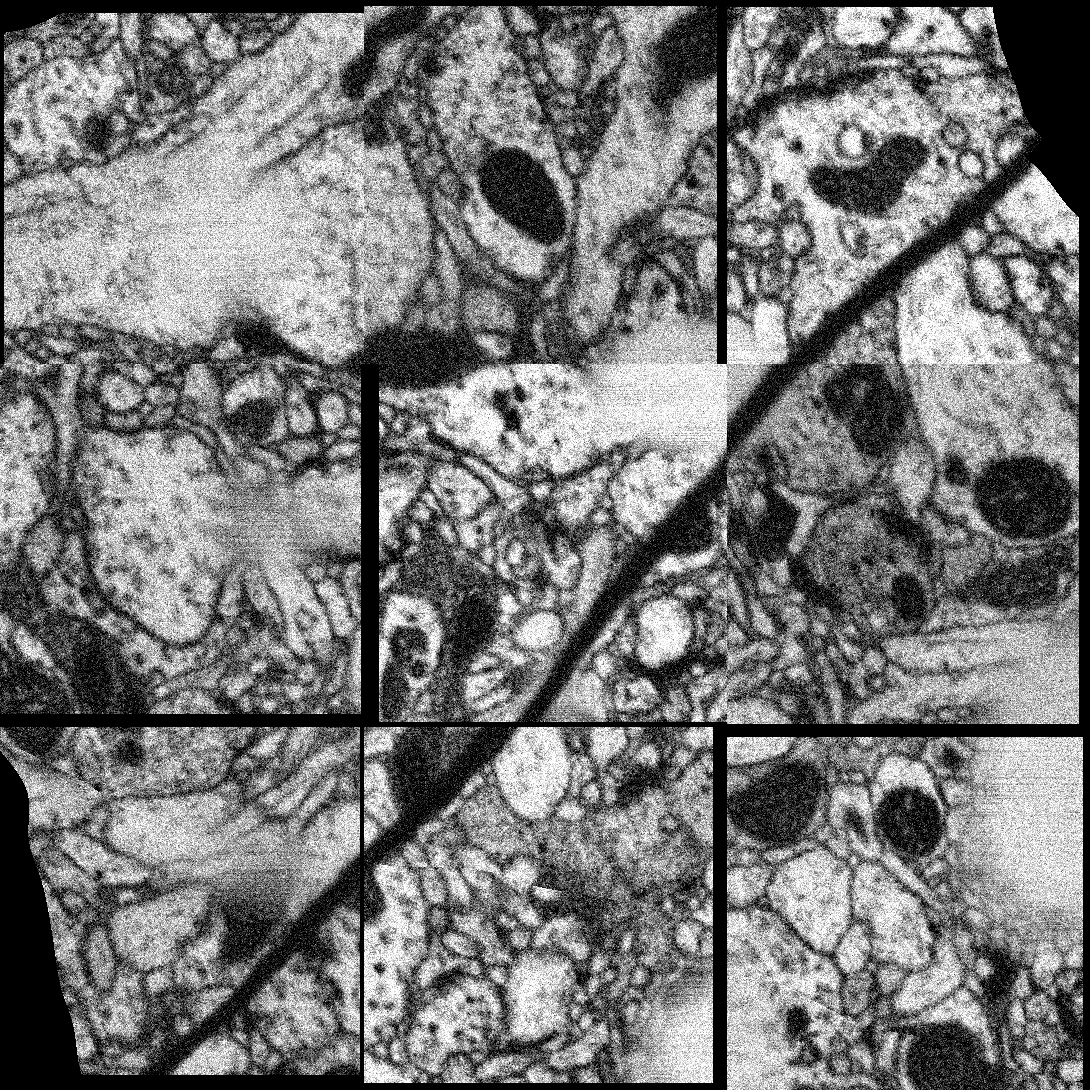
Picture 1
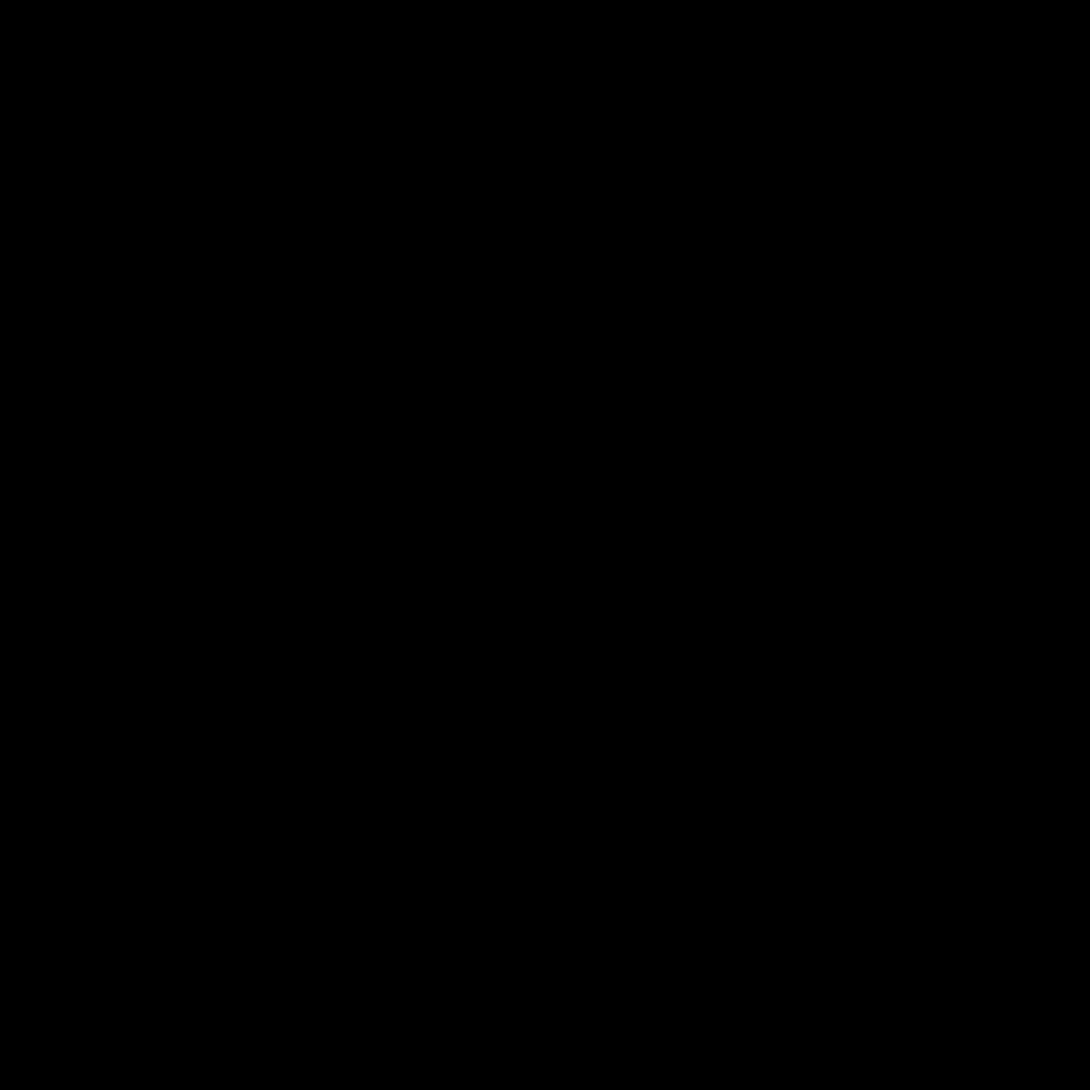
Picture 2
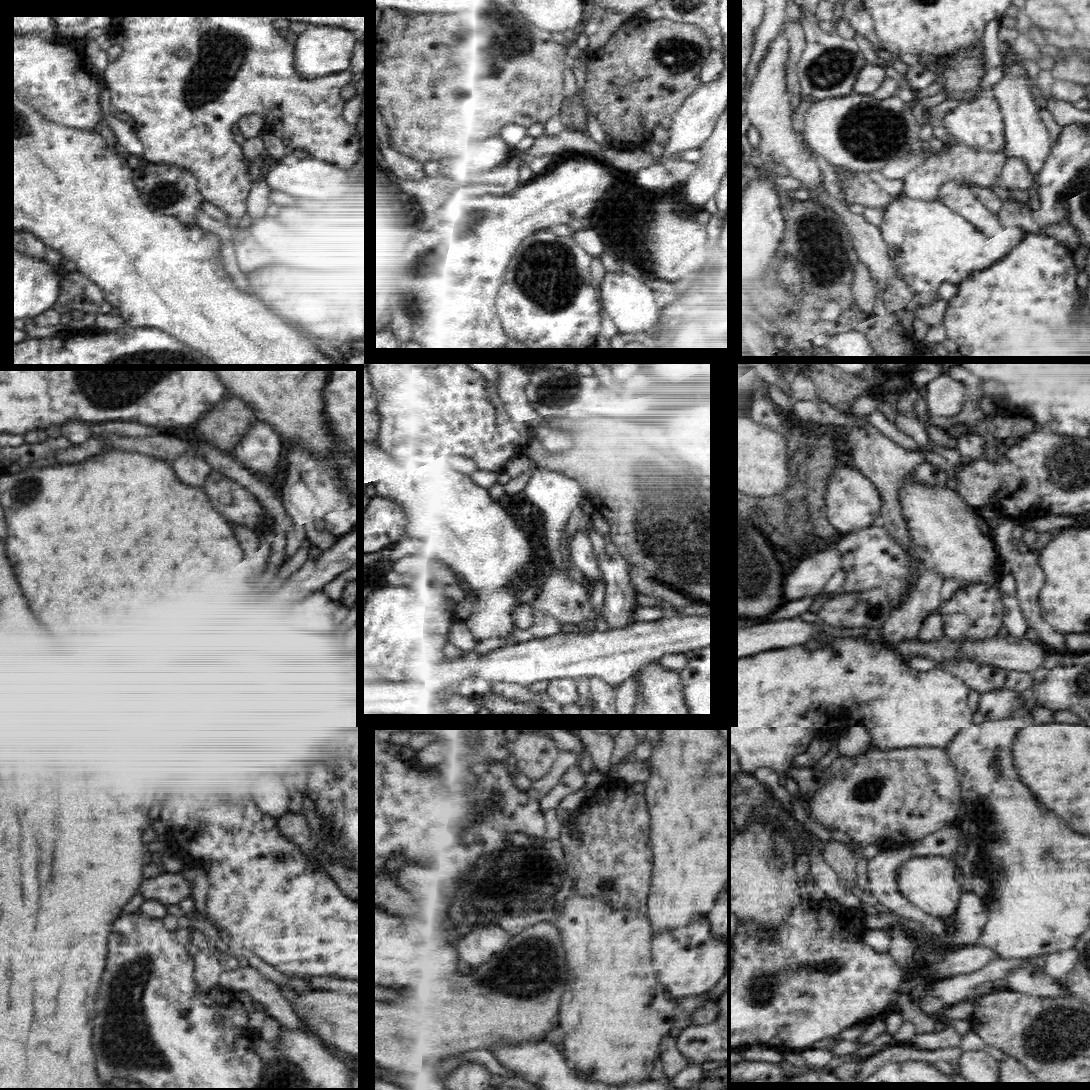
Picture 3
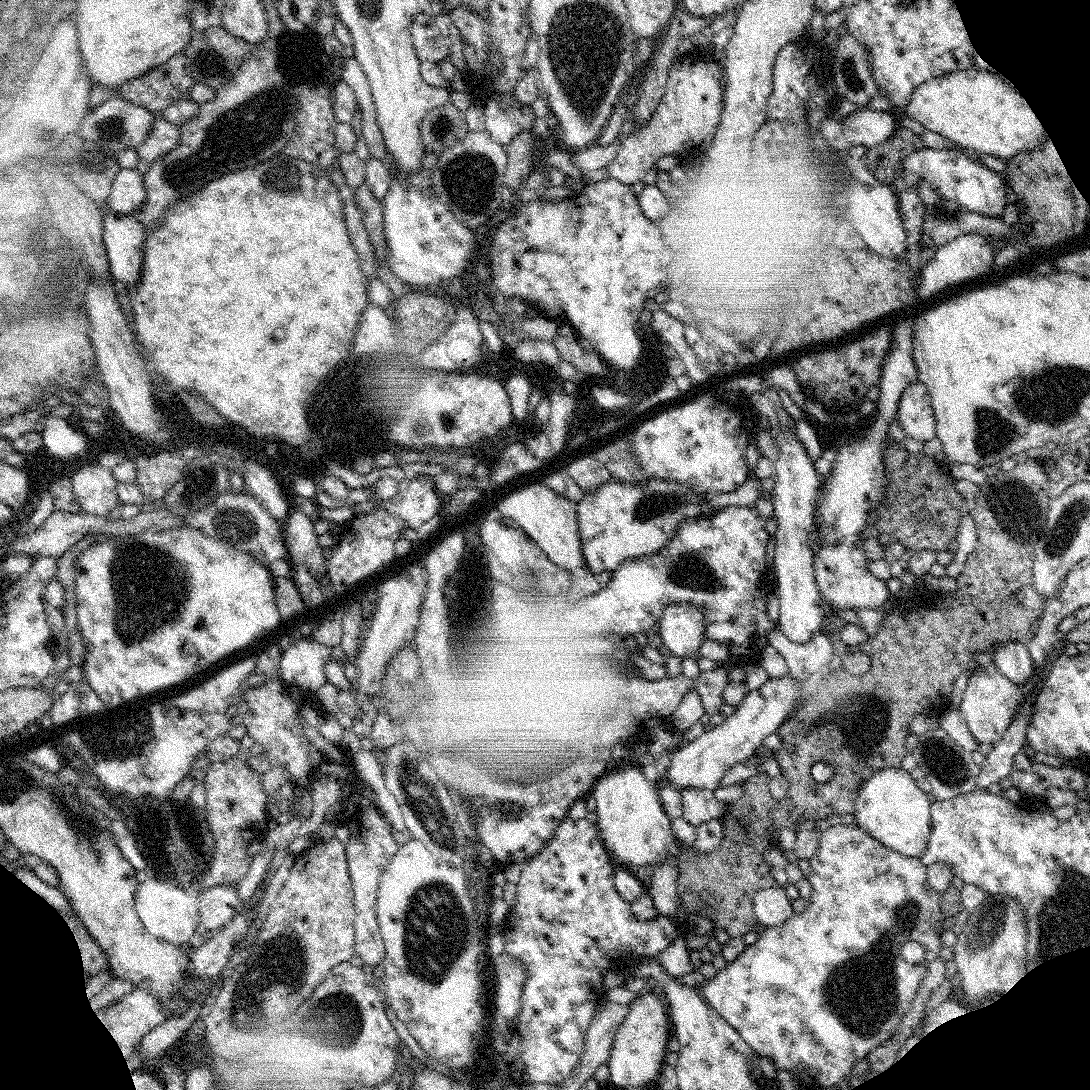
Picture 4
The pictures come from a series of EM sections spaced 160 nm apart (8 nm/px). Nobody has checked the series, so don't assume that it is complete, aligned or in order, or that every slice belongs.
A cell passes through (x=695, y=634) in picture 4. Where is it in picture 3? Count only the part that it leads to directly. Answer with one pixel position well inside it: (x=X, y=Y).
(x=631, y=304)

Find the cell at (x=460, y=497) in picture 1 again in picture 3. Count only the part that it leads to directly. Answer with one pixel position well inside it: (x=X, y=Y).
(x=382, y=523)

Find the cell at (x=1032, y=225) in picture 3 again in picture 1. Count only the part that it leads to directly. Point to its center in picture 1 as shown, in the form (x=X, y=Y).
(x=853, y=951)

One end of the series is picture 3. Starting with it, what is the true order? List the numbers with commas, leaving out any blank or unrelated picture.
3, 1, 4

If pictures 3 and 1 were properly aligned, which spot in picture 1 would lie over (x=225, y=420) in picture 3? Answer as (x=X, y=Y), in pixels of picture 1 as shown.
(x=510, y=311)

